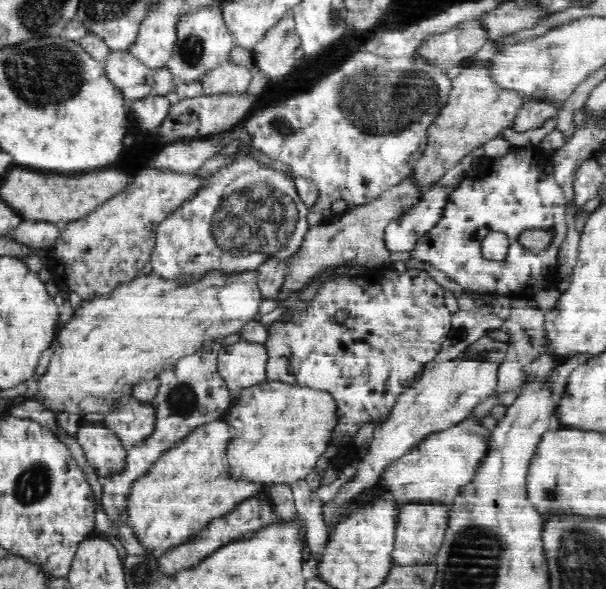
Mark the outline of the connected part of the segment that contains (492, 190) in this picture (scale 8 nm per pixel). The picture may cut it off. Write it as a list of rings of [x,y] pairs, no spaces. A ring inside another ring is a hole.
[[[513,147],[509,154],[499,159],[486,160],[480,166],[467,171],[463,180],[448,194],[447,204],[441,210],[441,216],[437,224],[425,232],[415,244],[411,253],[411,259],[429,264],[437,270],[441,270],[447,278],[457,282],[466,292],[483,293],[489,295],[515,294],[517,284],[533,284],[535,288],[541,288],[537,280],[545,274],[549,274],[555,264],[558,263],[558,251],[562,241],[566,237],[565,202],[560,185],[555,181],[554,167],[547,153],[538,148]],[[555,228],[555,240],[546,239],[543,249],[537,250],[533,258],[533,250],[515,250],[515,242],[519,240],[519,234],[525,230],[551,230]],[[488,232],[504,232],[509,237],[509,253],[503,262],[491,262],[482,256],[481,243]]]

